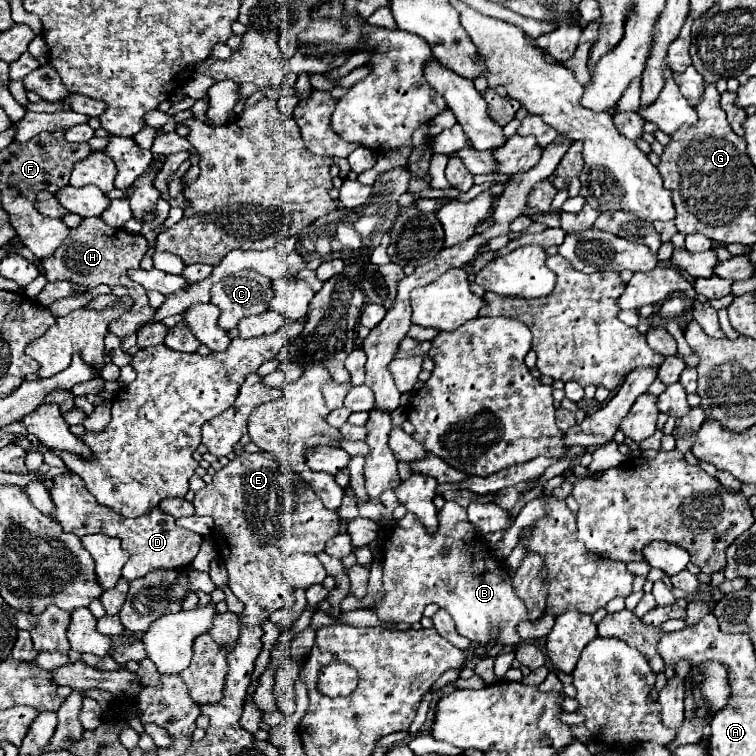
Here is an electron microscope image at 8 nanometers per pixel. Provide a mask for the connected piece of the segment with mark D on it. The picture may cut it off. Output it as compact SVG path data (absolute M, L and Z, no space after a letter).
M60 474L54 478L54 486L50 490L50 496L56 504L54 518L62 524L64 532L72 532L76 536L84 534L108 534L118 536L122 540L122 548L130 552L130 560L122 568L122 576L126 580L136 580L140 576L146 576L152 568L186 568L196 558L202 536L196 532L190 532L186 528L176 526L174 518L162 512L158 506L152 508L152 512L138 516L138 518L124 518L118 512L114 512L108 506L102 506L86 488L84 480L76 474Z

